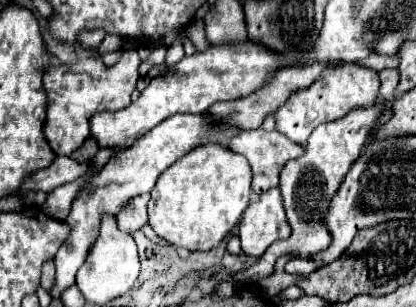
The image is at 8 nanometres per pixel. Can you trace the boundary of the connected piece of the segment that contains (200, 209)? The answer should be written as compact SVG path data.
M199 146L177 160L151 190L149 224L177 248L211 250L241 220L251 196L251 166L245 156L225 146Z

